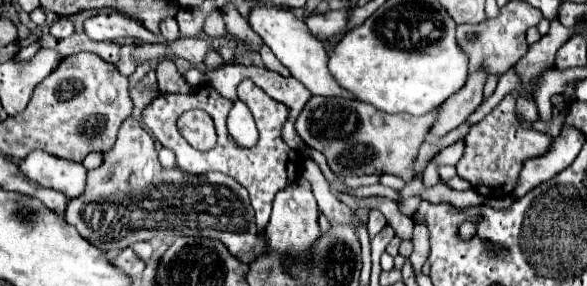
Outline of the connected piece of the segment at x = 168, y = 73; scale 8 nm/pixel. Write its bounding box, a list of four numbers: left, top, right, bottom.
[156,59,192,93]

